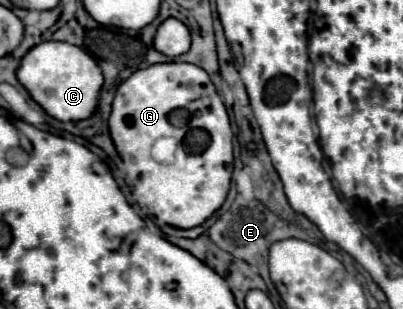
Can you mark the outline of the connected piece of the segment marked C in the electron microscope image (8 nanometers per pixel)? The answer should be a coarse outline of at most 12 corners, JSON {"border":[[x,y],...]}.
{"border":[[40,42],[16,76],[60,122],[88,118],[104,82],[68,42]]}

